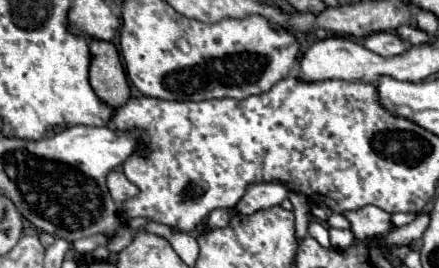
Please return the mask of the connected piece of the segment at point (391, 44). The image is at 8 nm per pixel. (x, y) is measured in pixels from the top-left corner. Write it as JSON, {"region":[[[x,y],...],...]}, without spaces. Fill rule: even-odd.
{"region":[[[377,32],[363,38],[363,46],[379,56],[399,56],[405,52],[405,44],[393,32]]]}

